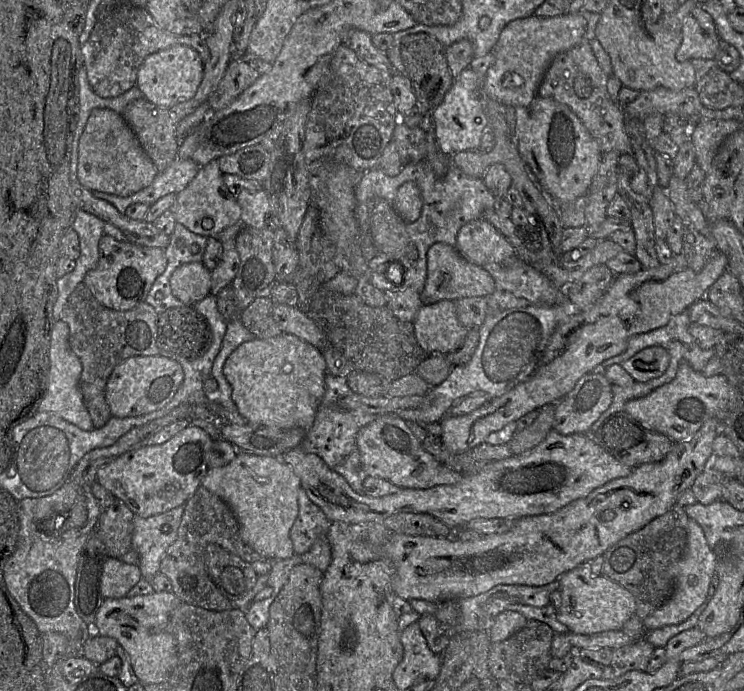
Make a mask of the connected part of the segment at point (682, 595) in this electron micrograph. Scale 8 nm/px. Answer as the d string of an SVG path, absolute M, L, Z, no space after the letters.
M688 518L687 544L681 558L674 563L674 588L668 600L658 609L649 614L644 620L647 631L677 625L687 620L706 599L712 577L715 576L717 556L706 541L701 526L691 518Z

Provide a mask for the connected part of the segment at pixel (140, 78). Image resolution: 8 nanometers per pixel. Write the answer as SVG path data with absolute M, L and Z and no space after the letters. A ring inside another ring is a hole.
M174 45L148 55L140 65L135 86L150 103L170 108L174 105L191 99L203 75L204 64L200 56L192 48Z

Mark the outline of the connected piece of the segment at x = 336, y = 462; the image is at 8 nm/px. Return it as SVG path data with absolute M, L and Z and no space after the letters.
M326 375L325 393L315 421L298 447L305 452L318 455L331 470L340 474L356 493L364 494L363 482L367 474L363 469L356 438L359 430L378 416L357 410L343 411L338 409L337 401L351 392L347 377Z

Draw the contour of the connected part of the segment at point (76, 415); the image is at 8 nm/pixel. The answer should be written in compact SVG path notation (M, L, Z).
M61 319L54 320L50 334L47 387L38 405L38 411L52 413L80 429L89 431L94 429L94 426L90 414L83 403L79 388L82 366L79 358L71 350L68 338L69 327L67 323Z

